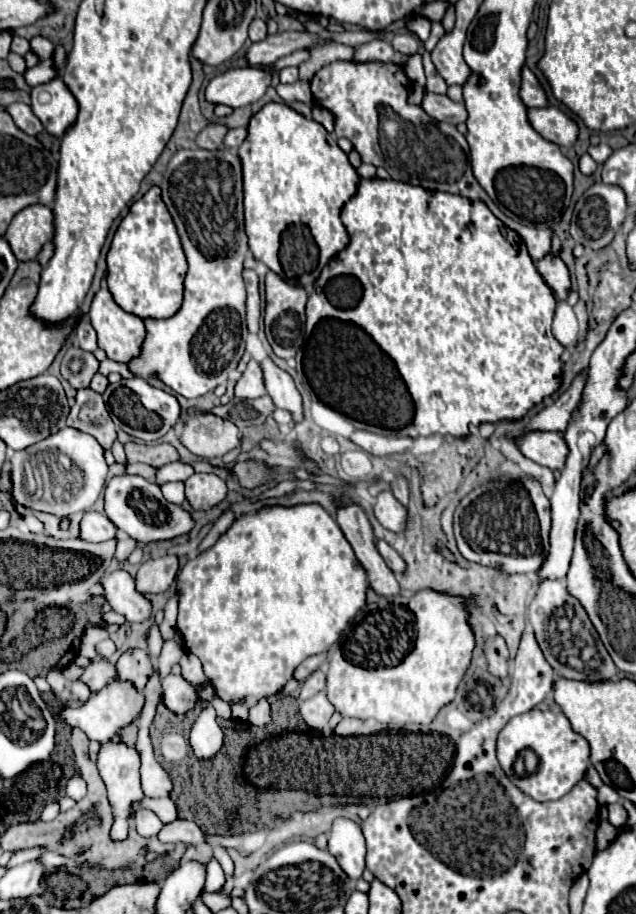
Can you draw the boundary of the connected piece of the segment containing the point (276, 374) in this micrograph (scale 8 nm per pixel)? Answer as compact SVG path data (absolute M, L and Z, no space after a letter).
M265 359L261 363L261 367L263 367L263 373L265 373L267 393L271 395L275 407L289 411L293 415L293 421L295 423L303 421L303 401L301 401L301 393L297 391L291 375L285 373L283 369L279 369L269 359Z

